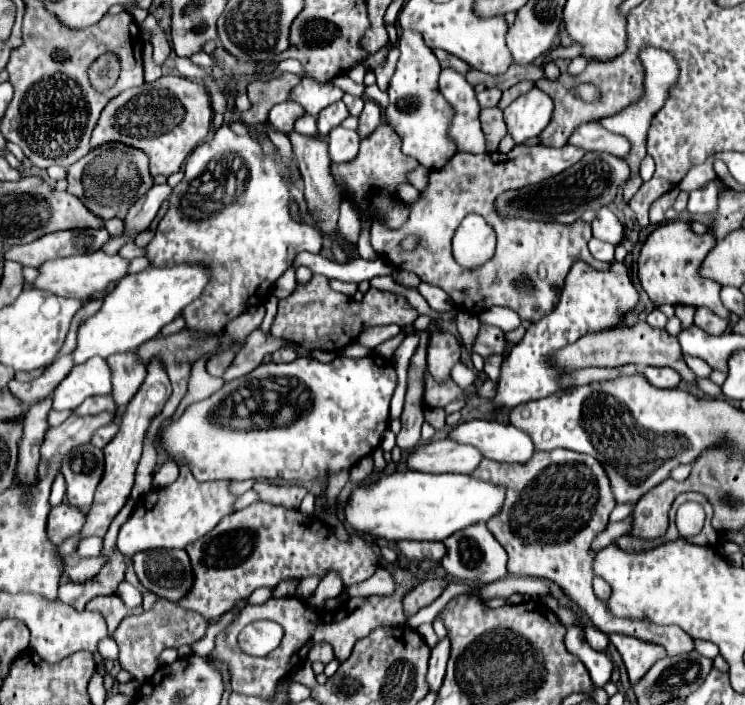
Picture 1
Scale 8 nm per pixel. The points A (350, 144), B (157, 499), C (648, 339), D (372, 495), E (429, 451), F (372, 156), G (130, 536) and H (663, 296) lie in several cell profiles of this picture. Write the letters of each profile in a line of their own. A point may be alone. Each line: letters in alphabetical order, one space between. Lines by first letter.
A
B G
C
D
E
F
H

